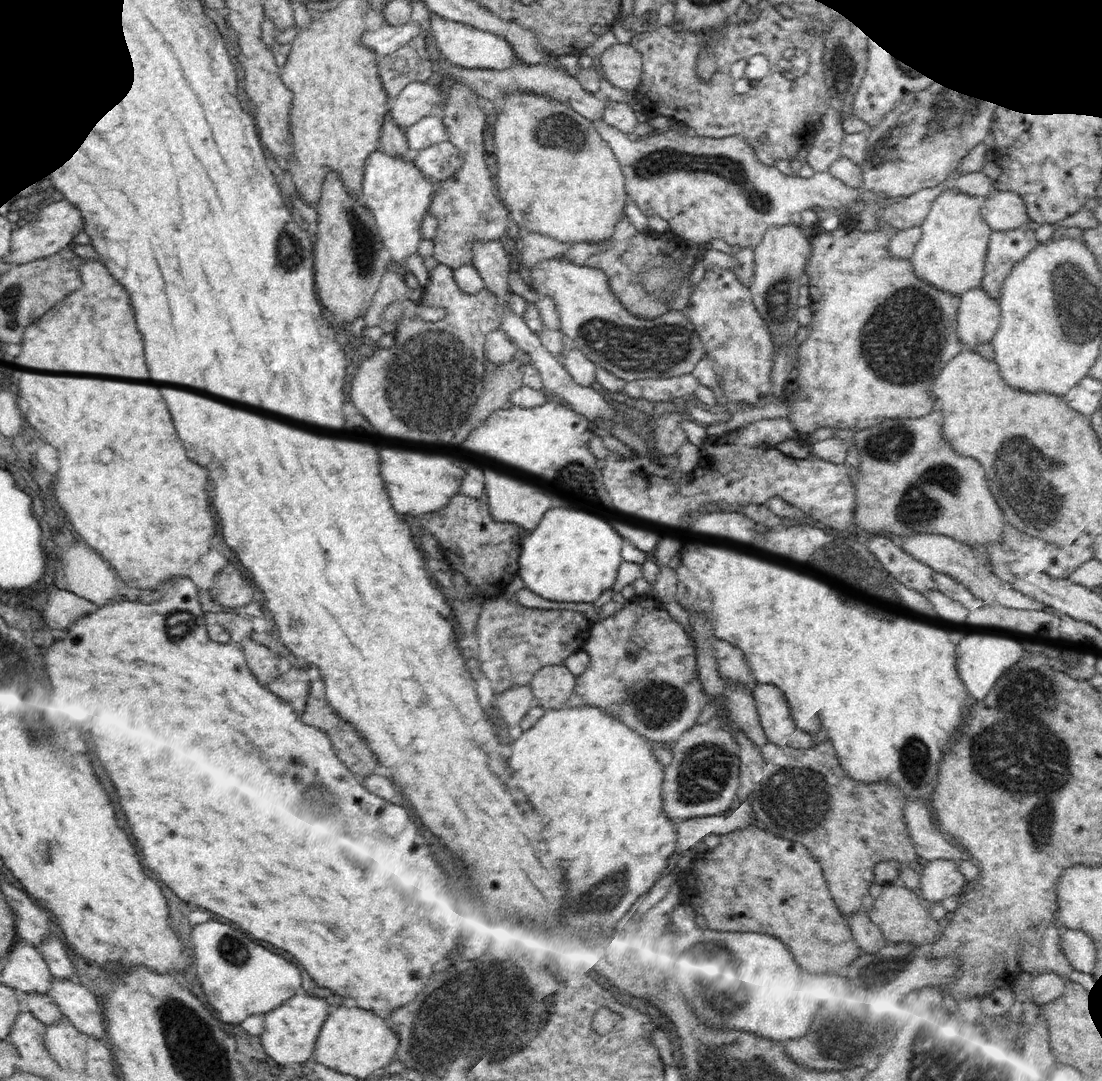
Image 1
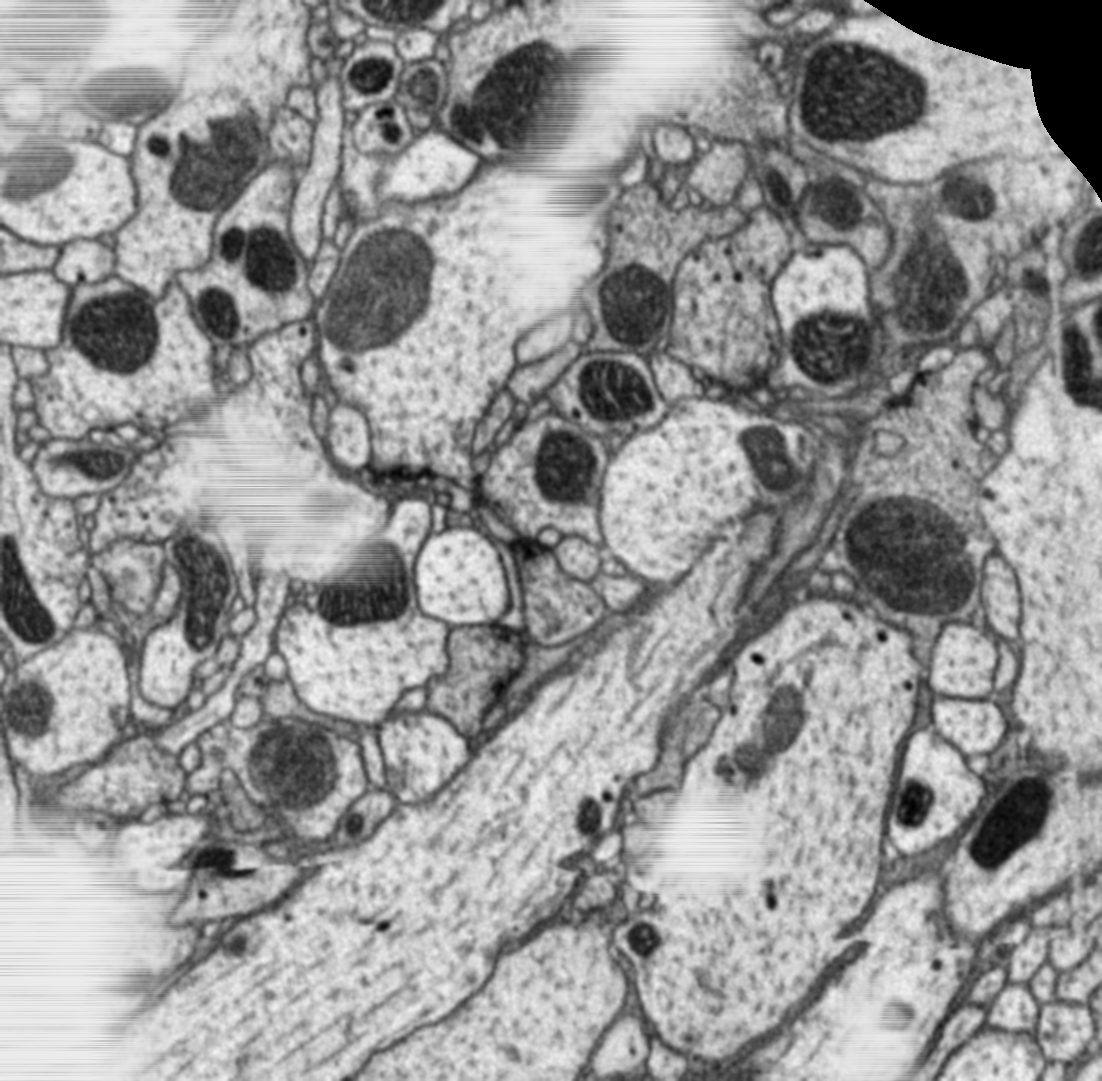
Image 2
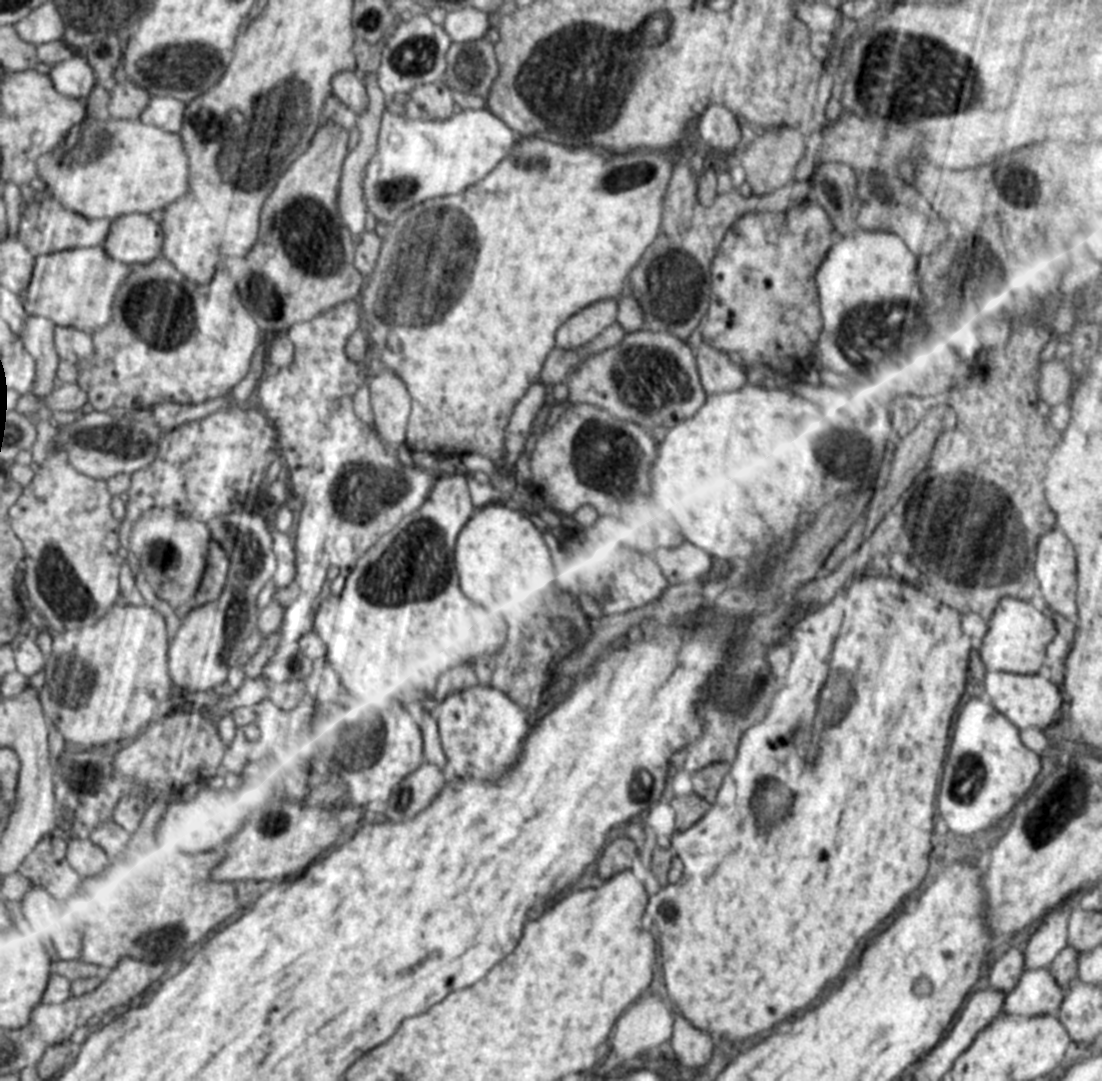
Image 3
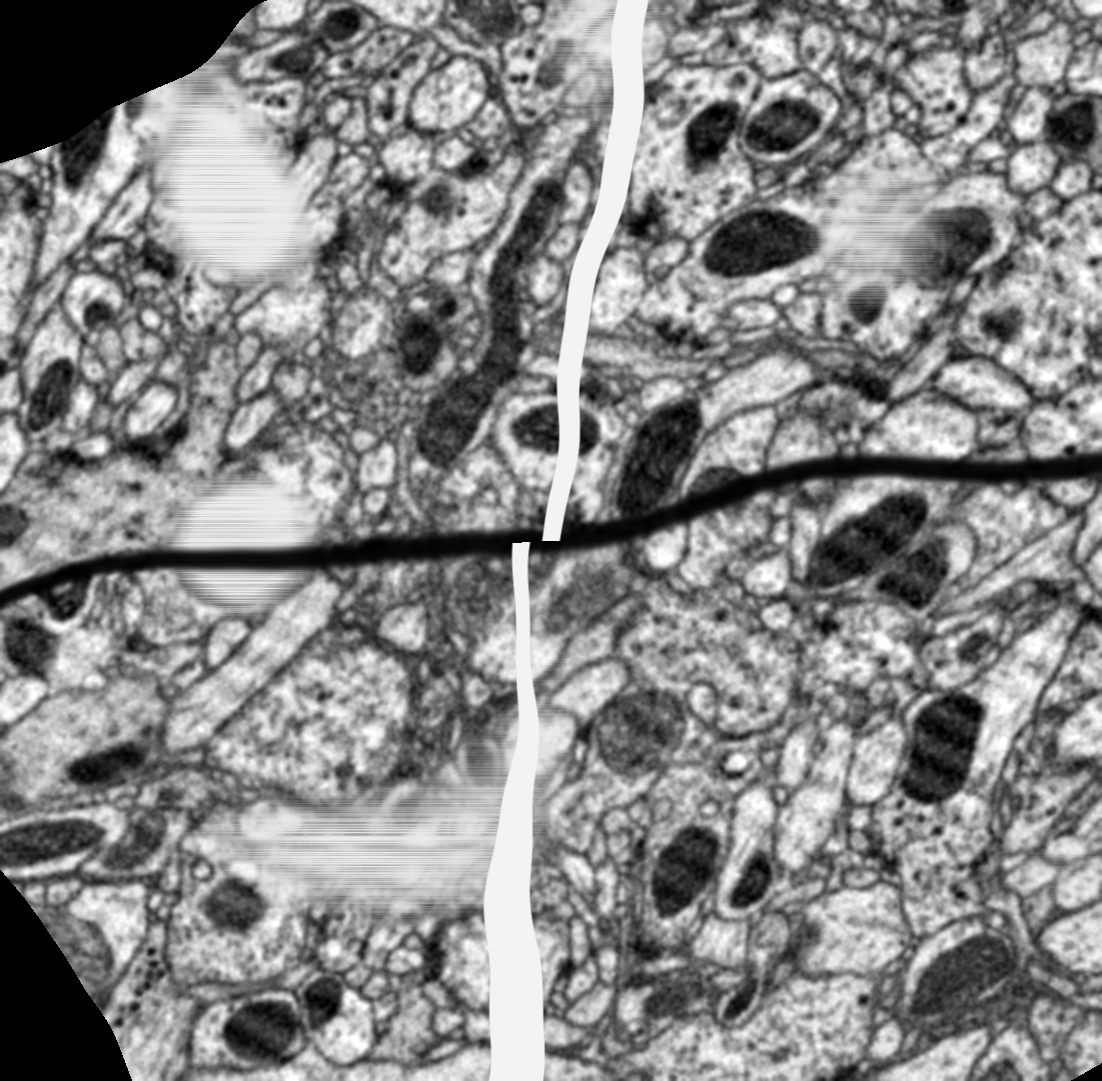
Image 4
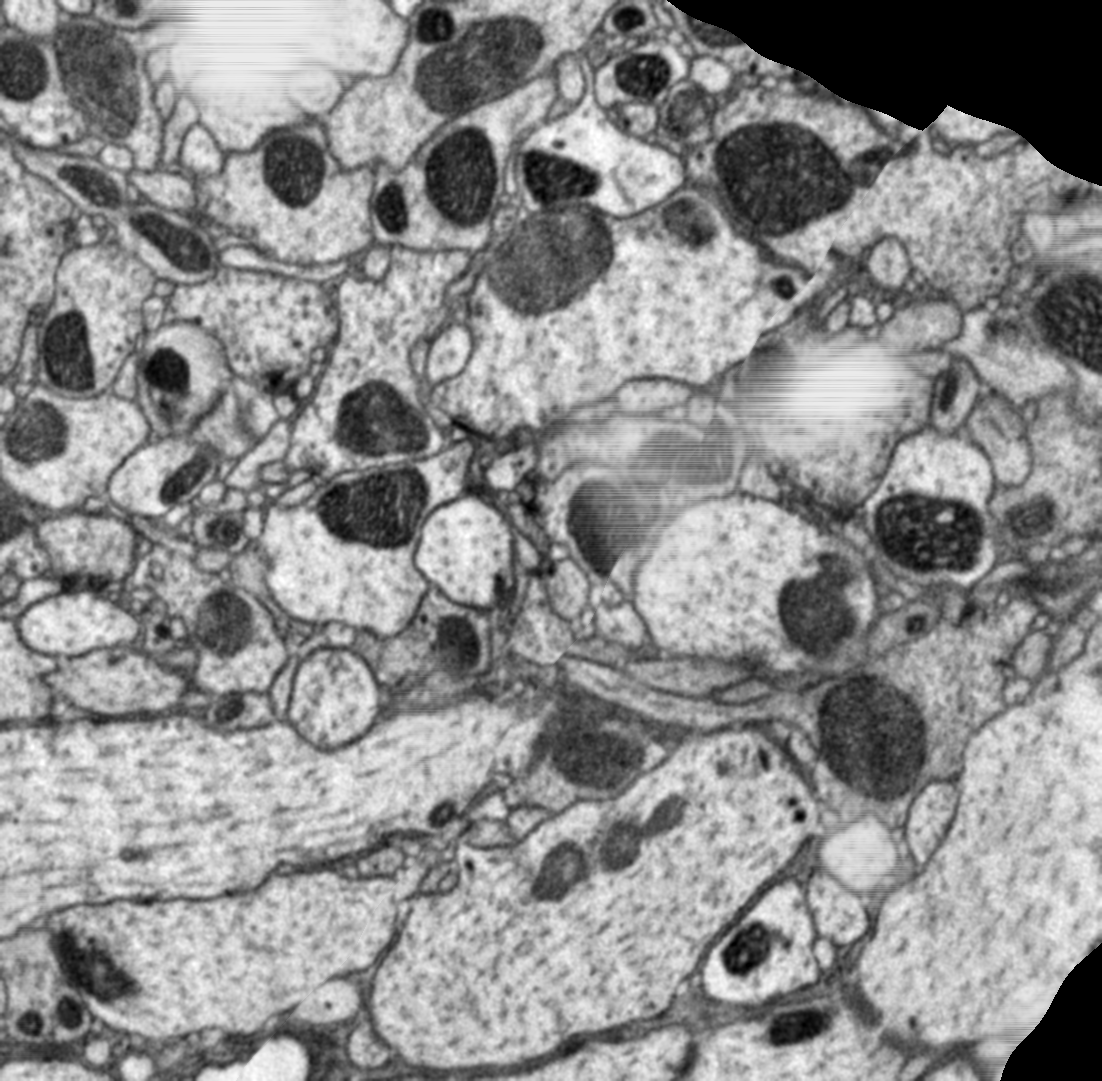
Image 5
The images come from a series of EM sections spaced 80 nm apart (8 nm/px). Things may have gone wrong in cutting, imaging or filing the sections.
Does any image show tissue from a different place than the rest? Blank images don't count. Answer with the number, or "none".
4

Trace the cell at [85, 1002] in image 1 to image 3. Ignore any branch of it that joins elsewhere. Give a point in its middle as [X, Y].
[1050, 938]

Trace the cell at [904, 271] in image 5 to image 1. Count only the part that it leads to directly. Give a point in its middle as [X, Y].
[940, 880]

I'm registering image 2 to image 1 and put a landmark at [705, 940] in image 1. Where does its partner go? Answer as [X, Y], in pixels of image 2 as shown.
[786, 350]

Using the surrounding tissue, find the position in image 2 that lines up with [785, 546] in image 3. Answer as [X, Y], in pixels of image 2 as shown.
[732, 575]

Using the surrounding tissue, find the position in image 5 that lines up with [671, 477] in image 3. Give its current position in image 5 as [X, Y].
[665, 534]

